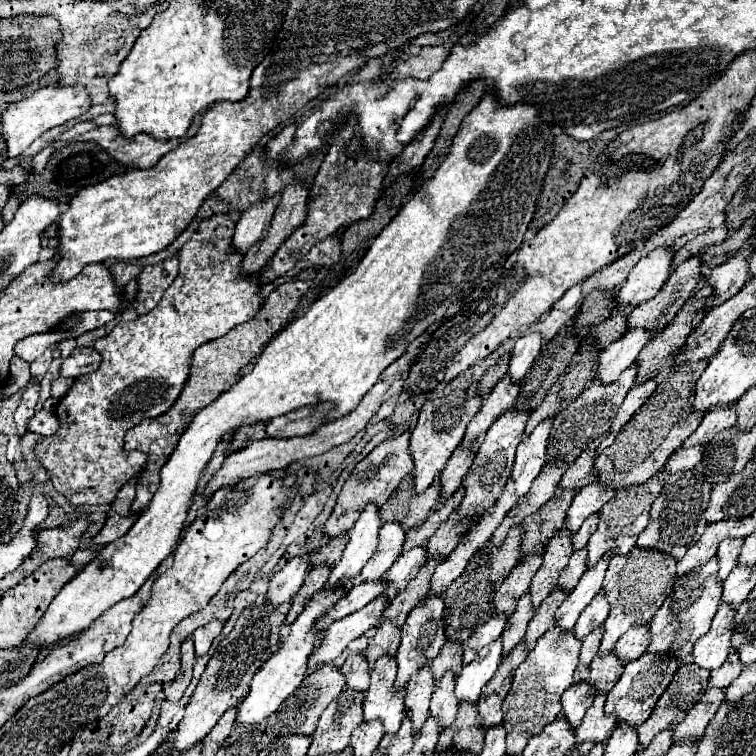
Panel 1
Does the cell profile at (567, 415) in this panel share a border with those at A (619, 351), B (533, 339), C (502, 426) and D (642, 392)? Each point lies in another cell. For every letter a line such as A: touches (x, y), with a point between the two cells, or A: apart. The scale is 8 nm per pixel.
A: touches (618, 377)
B: apart
C: apart
D: touches (620, 405)

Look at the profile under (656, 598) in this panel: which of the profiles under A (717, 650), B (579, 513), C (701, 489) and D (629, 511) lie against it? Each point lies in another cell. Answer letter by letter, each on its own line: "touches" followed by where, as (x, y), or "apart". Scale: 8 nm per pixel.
A: apart
B: apart
C: touches (658, 549)
D: touches (624, 554)

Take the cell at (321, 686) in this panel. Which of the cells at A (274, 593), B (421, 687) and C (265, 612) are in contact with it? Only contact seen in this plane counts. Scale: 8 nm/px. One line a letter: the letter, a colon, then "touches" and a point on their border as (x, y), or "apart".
A: apart
B: apart
C: apart

